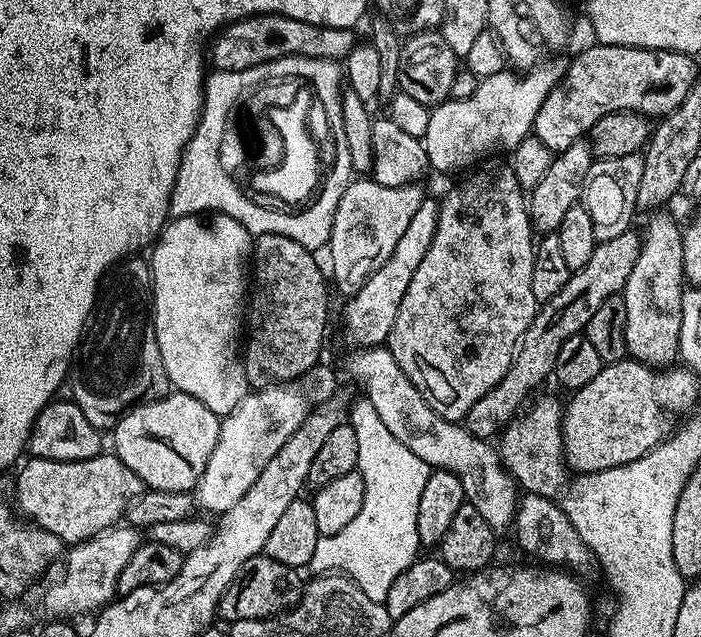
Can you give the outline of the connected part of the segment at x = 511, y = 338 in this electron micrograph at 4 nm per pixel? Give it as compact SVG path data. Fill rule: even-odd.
M511 167L468 176L457 188L449 190L448 197L440 200L434 242L430 242L426 258L418 262L410 287L402 294L402 306L398 306L398 318L394 318L386 346L394 354L394 362L402 366L402 374L406 374L422 398L426 398L428 405L442 414L442 418L463 421L470 406L474 406L486 390L498 386L506 370L510 370L520 341L538 311L533 289L535 253L526 192Z

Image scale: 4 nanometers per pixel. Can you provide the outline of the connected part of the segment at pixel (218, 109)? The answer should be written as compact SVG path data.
M212 70L207 73L204 82L204 105L200 111L200 121L184 148L180 165L174 178L174 188L170 198L169 213L173 217L199 216L210 212L221 212L236 220L236 196L238 189L229 165L220 157L220 147L225 147L226 137L230 132L232 112L224 112L224 100L228 100L228 92L232 92L232 100L249 95L244 88L236 88L240 80L236 76L244 76L244 70Z

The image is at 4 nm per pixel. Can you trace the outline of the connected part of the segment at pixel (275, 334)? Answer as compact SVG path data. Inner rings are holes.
M262 232L262 233L259 233L259 235L257 235L255 237L255 240L254 240L254 276L255 276L255 272L256 272L256 309L254 309L253 312L251 309L250 315L247 317L247 320L246 320L246 343L243 345L243 348L242 348L242 355L244 357L244 373L246 374L246 378L248 379L249 389L259 390L262 388L271 388L272 385L274 385L274 384L291 385L293 382L296 382L296 379L298 379L298 381L299 381L301 378L306 377L308 372L311 371L311 369L313 367L315 367L317 364L321 363L322 356L320 356L320 351L322 351L324 348L324 331L326 331L328 328L328 288L329 288L329 292L330 292L330 284L329 284L329 281L326 279L325 269L323 272L323 270L320 269L319 262L316 261L315 258L312 256L315 256L313 249L307 248L306 246L302 246L294 238L290 238L289 236L287 236L283 232Z

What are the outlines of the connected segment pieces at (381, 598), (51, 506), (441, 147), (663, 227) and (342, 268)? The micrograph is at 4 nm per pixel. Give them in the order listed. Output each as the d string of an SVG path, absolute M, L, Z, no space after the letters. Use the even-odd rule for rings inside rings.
M357 399L356 405L350 408L350 423L354 435L358 438L358 462L356 467L362 474L366 486L366 498L362 498L362 510L354 522L348 523L338 534L321 536L318 546L314 546L314 558L310 558L308 568L316 574L343 574L348 576L366 594L366 598L384 604L386 594L390 594L390 585L394 578L406 570L421 555L422 545L418 538L418 502L422 502L422 489L426 486L429 466L418 458L418 454L406 450L382 422L382 417L370 406L366 399Z
M101 454L89 460L62 462L61 460L29 459L29 464L16 476L15 507L26 521L48 530L56 535L65 545L81 544L102 530L119 525L124 518L126 506L135 496L145 491L145 486L115 454Z
M549 57L524 73L508 70L483 77L472 96L447 99L431 109L430 123L422 137L429 167L448 174L468 168L492 154L511 152L531 135L534 118L550 90L565 76L568 60Z
M656 210L643 233L638 262L626 278L622 293L626 302L626 346L628 356L653 366L668 366L680 355L679 331L682 330L682 298L685 294L684 234L668 210Z
M356 178L349 184L342 194L342 202L338 202L333 207L332 233L328 235L326 241L326 248L328 247L328 252L332 255L330 280L335 291L337 288L341 292L341 297L353 296L396 253L398 238L402 238L406 226L410 226L410 218L414 218L418 206L422 206L426 198L426 192L420 187L419 183L406 186L382 186L371 178Z

